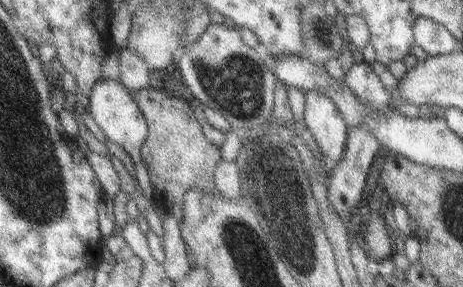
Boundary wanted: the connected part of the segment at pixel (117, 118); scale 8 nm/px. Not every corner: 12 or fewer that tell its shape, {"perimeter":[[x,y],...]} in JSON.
{"perimeter":[[120,81],[92,85],[87,112],[136,162],[147,124]]}

